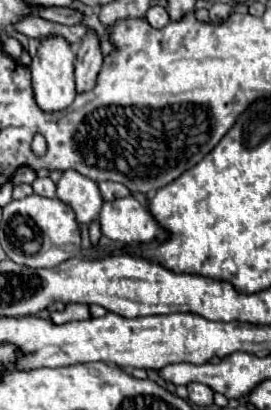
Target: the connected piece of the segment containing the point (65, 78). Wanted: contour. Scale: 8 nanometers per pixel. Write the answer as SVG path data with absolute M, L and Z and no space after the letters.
M49 35L41 39L41 45L37 49L37 55L31 63L31 75L33 75L33 89L37 105L43 111L61 111L75 99L75 75L73 75L73 49L69 41L61 35Z

